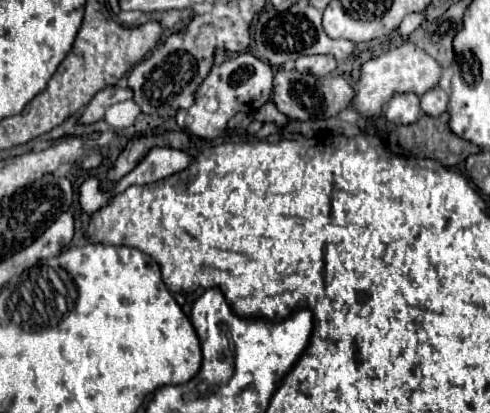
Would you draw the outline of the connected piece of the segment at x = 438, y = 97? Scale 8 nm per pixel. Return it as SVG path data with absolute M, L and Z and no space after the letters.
M433 88L421 96L421 108L429 116L439 116L441 112L447 110L447 104L449 96L441 88Z

